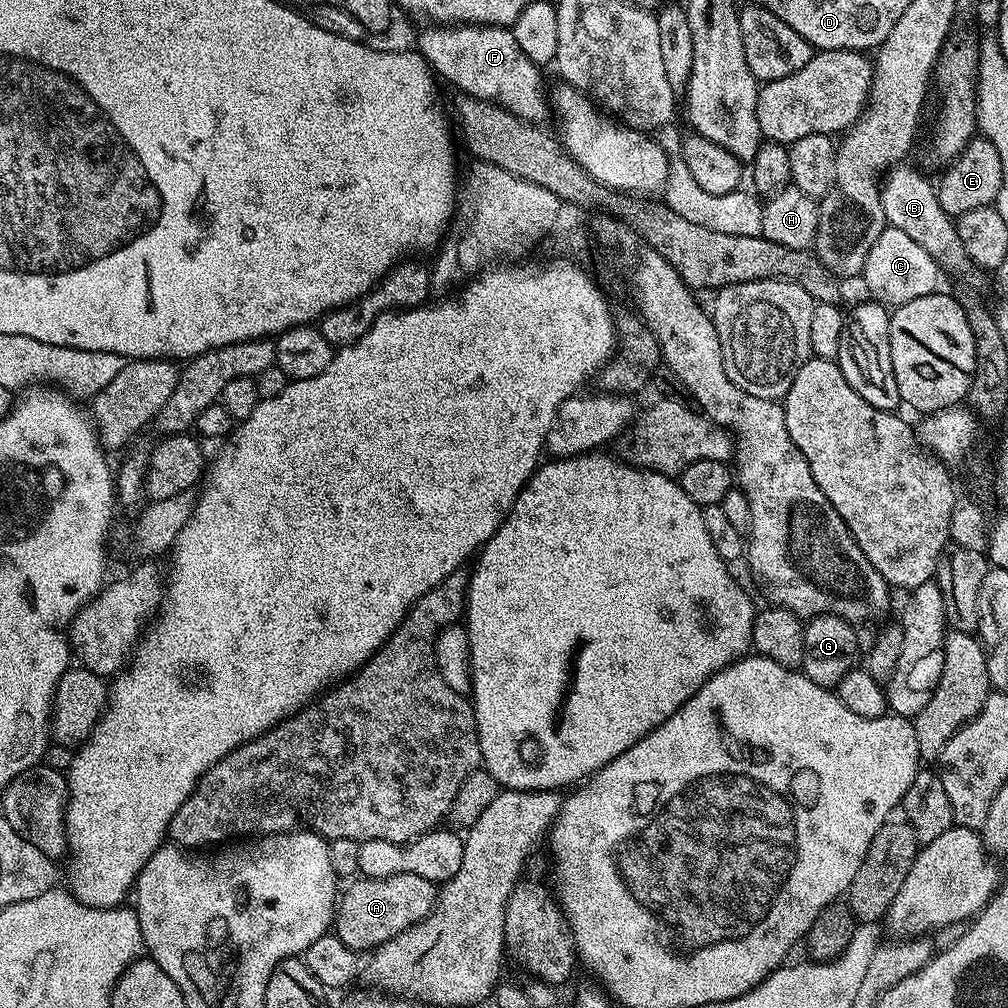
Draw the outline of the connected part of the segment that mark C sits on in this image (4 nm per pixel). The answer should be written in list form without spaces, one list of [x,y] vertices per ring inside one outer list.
[[[885,226],[882,234],[878,234],[878,242],[870,246],[870,254],[866,254],[862,275],[869,293],[879,303],[899,306],[937,291],[941,287],[942,269],[918,242],[914,242],[914,238],[909,238],[902,230]]]

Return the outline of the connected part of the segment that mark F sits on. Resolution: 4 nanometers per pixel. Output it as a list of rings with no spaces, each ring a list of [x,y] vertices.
[[[458,24],[455,26],[424,26],[417,38],[415,47],[426,63],[432,67],[433,73],[441,81],[457,84],[459,91],[465,96],[473,96],[479,100],[489,100],[510,114],[518,114],[531,124],[543,125],[544,119],[550,116],[550,92],[544,88],[544,76],[541,65],[535,64],[520,48],[517,33],[508,26],[485,26],[482,24]]]

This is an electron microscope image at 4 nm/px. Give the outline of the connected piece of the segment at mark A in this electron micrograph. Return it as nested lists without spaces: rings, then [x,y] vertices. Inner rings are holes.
[[[393,872],[383,878],[360,878],[348,889],[343,889],[338,903],[334,909],[334,934],[350,946],[350,950],[364,954],[369,950],[375,950],[387,940],[393,940],[398,934],[418,922],[422,922],[429,916],[436,906],[438,888],[433,881],[425,876],[419,876],[413,872]]]

